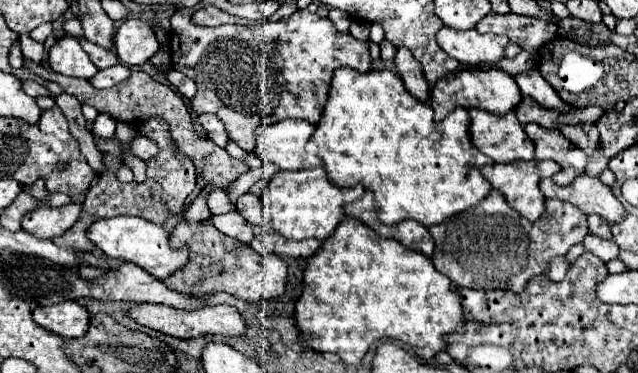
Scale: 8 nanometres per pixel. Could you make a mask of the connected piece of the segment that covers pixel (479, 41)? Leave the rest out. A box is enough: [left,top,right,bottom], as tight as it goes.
[437,27,509,67]

